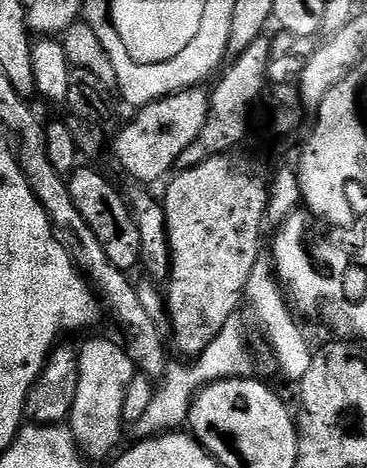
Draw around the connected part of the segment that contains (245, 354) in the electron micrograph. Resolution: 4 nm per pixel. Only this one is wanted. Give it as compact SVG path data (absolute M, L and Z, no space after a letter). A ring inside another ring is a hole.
M238 318L229 320L225 325L225 329L221 329L219 336L211 342L206 350L202 354L194 356L190 361L179 361L183 363L175 363L175 361L168 362L167 373L155 388L153 405L149 405L147 412L141 416L141 421L137 421L133 425L133 431L139 434L138 438L140 440L150 439L164 433L171 433L176 429L182 428L179 426L184 426L187 423L187 414L191 411L191 402L210 383L216 383L222 379L246 379L256 374L255 359L251 356L251 347L247 344L247 335L243 332L243 327L239 322L240 320Z

